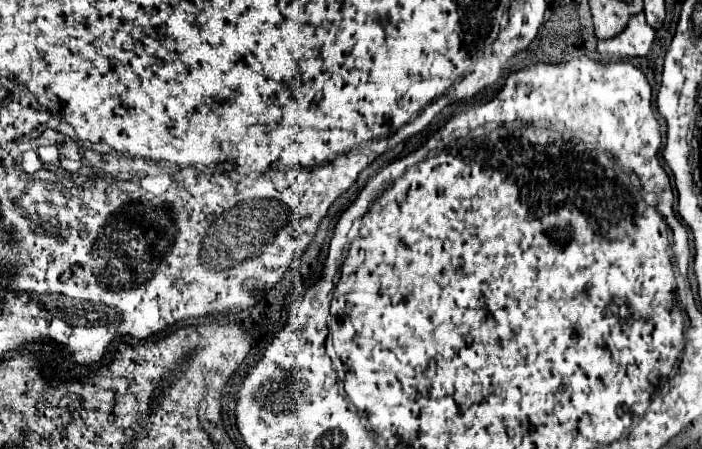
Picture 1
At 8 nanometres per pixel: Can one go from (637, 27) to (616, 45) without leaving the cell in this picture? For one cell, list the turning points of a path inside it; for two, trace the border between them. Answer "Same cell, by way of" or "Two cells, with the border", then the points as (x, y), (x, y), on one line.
Same cell, by way of (618, 46)

